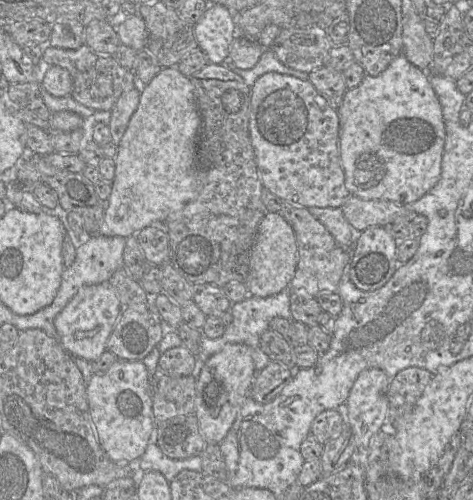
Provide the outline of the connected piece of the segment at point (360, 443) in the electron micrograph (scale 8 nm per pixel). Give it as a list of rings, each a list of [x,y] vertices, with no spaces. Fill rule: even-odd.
[[[380,368],[364,369],[356,378],[350,394],[346,400],[346,424],[350,427],[355,450],[348,463],[359,463],[365,467],[369,456],[370,443],[382,430],[389,410],[388,389],[391,378]]]

